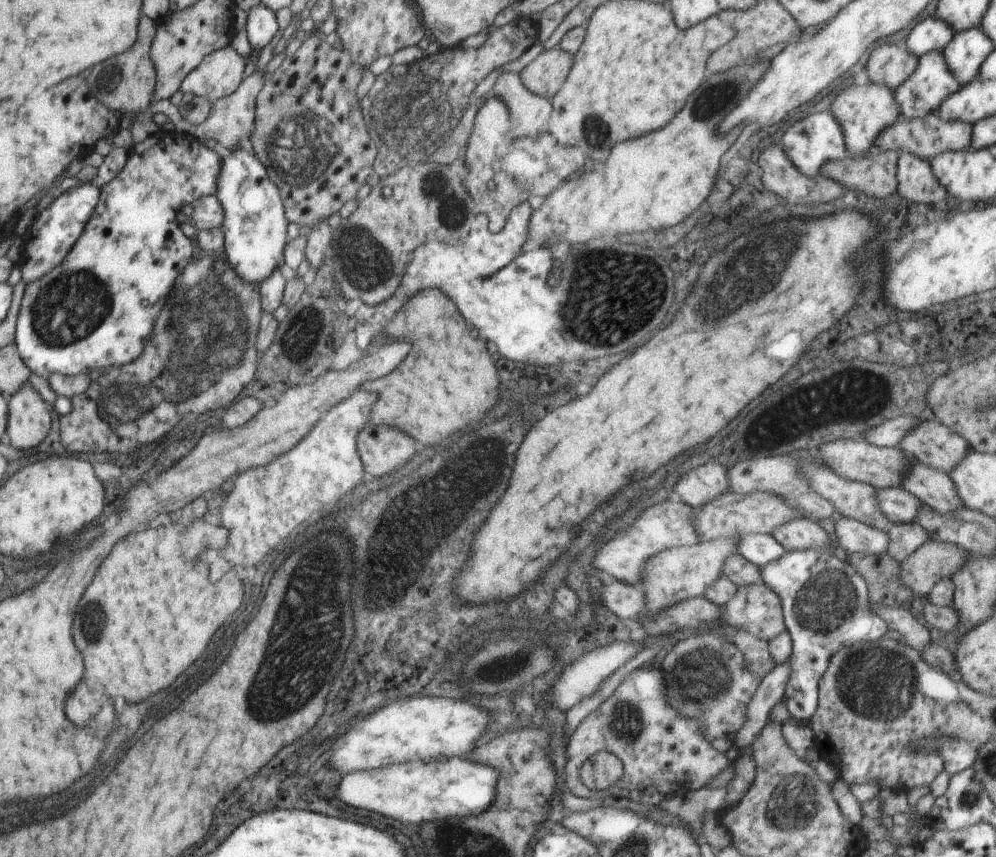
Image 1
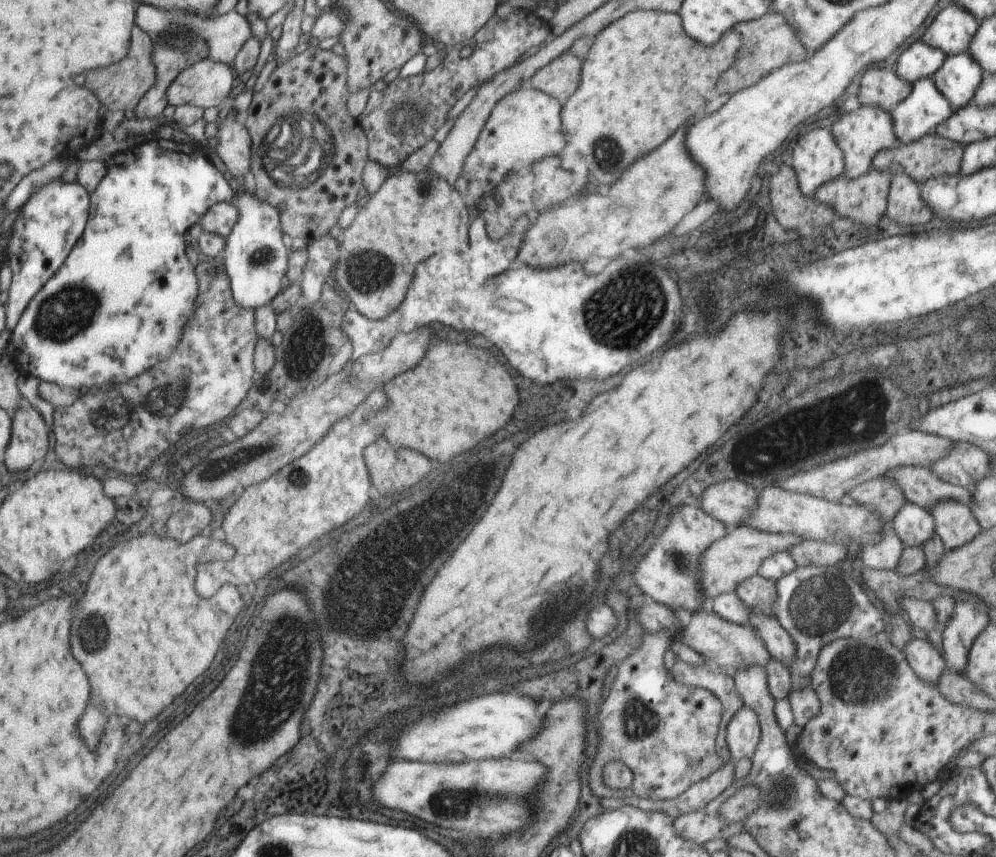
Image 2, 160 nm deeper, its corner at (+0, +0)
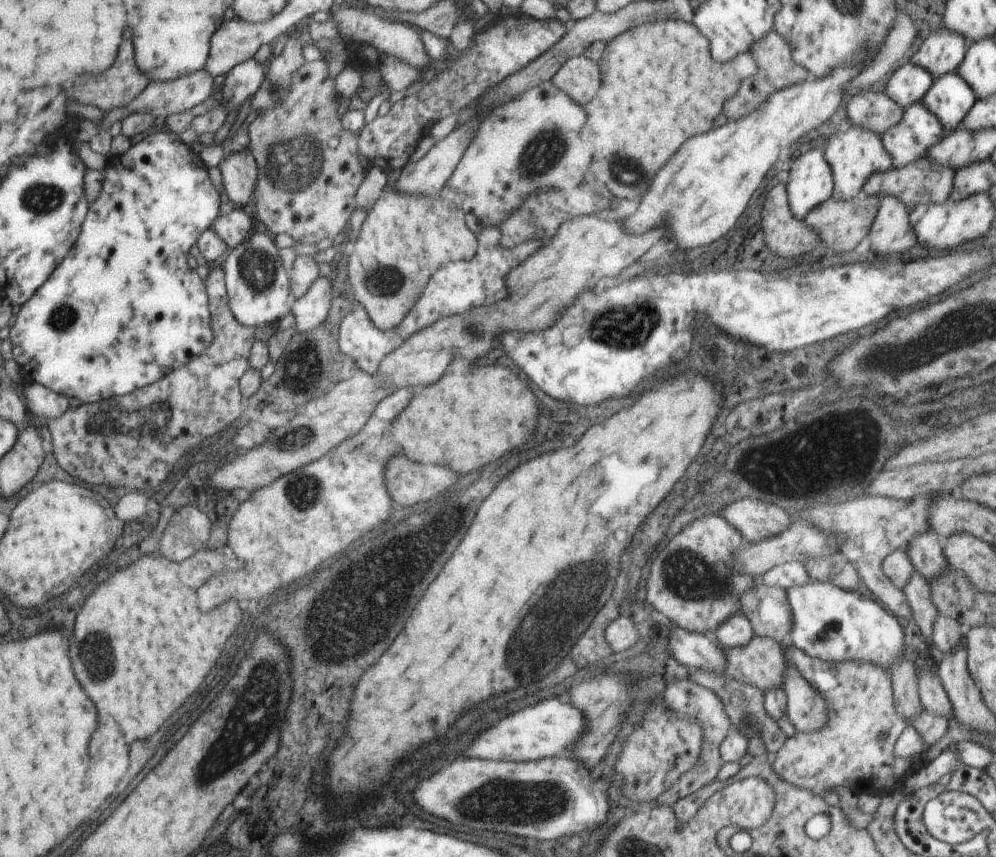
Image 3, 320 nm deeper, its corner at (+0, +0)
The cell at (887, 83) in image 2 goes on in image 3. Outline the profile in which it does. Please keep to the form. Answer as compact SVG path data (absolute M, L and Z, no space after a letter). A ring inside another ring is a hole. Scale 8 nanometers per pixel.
M870 89L854 95L846 105L847 119L853 126L882 136L890 127L896 126L903 117L900 108L886 93Z

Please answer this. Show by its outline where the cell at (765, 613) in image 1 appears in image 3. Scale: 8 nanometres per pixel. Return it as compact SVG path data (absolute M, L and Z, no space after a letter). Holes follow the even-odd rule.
M789 659L787 662L787 672L785 673L785 681L783 682L783 690L787 694L787 716L786 718L792 723L796 732L813 733L821 731L826 725L827 706L824 699L802 678L801 672L791 664Z

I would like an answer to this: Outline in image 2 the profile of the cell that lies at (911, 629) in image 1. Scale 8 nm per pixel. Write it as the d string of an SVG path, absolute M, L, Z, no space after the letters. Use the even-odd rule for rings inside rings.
M913 634L910 643L905 647L904 655L918 678L935 689L938 688L940 677L946 669L945 662L927 640L915 638Z

